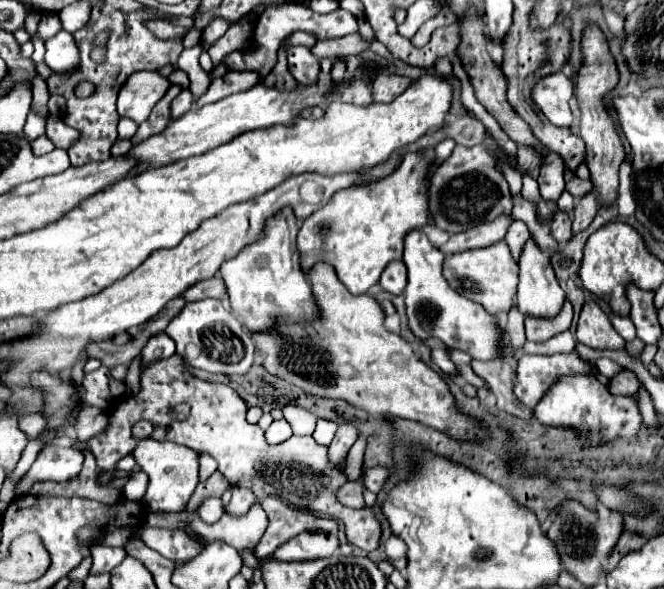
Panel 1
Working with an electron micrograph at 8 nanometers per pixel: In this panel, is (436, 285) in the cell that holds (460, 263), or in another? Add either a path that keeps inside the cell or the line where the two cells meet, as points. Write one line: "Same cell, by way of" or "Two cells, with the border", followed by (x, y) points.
Two cells, with the border (446, 256), (442, 272), (449, 285), (457, 293), (467, 297), (467, 299), (480, 303), (484, 310), (500, 317)

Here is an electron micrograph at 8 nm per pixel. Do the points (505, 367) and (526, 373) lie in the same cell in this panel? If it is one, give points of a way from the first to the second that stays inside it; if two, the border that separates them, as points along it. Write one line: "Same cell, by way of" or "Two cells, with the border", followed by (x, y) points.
Two cells, with the border (518, 358), (514, 392), (516, 398), (523, 405), (533, 410)

